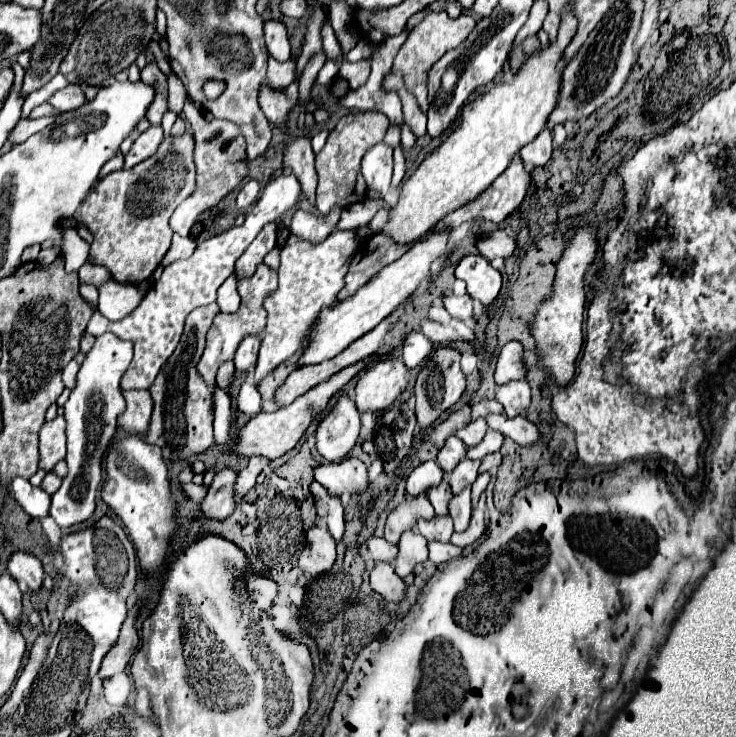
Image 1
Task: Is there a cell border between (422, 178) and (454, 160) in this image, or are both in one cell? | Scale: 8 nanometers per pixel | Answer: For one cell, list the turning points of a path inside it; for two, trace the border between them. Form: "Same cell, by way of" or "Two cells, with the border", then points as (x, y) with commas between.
Same cell, by way of (437, 168)

